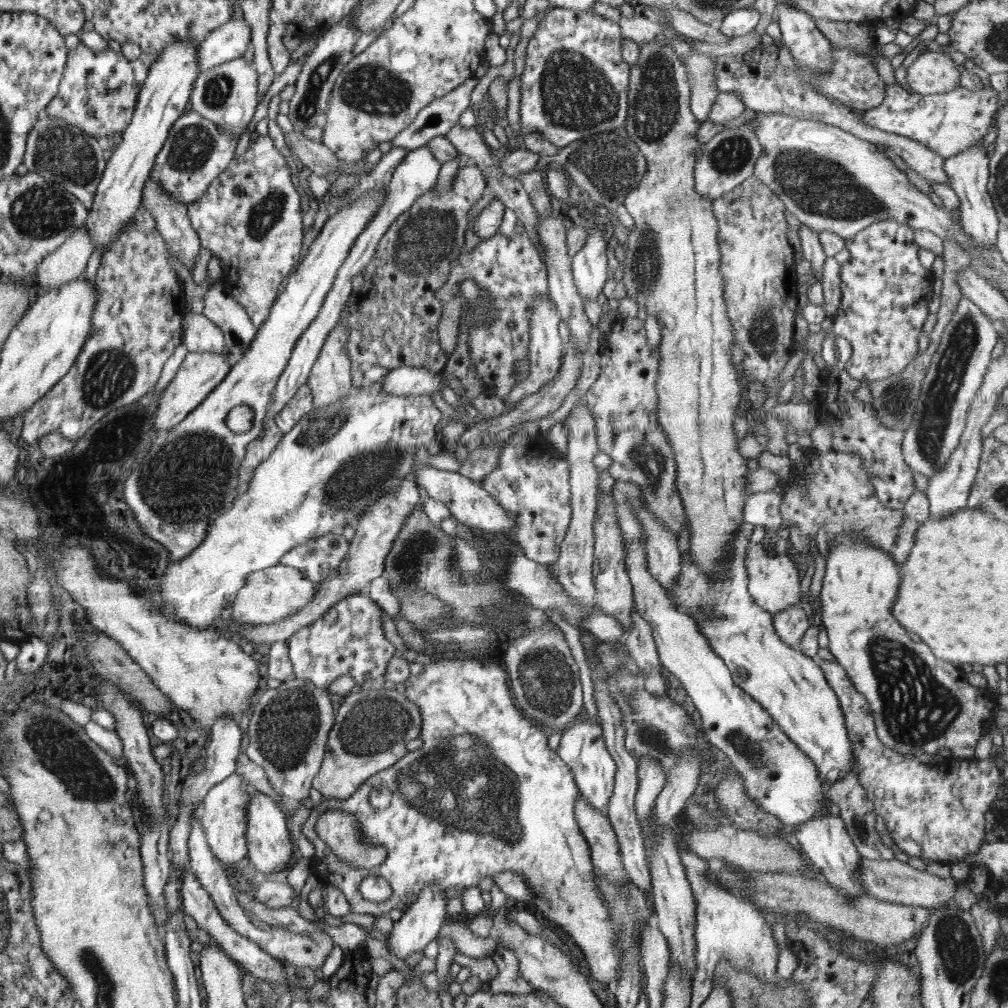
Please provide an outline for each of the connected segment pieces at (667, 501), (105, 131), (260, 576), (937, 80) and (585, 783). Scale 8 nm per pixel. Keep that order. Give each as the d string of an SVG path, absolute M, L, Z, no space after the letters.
M618 317L615 321L610 333L600 343L601 371L598 380L584 396L595 420L597 445L600 452L612 458L612 464L607 468L612 478L638 484L641 500L647 504L649 511L664 523L666 529L678 534L682 531L687 516L675 485L677 468L673 448L657 419L658 371L661 362L659 345L651 349L646 343L644 321L630 317Z
M80 44L78 49L68 51L68 63L65 65L60 90L42 115L69 122L102 141L112 134L122 134L132 122L150 68L161 56L159 52L152 52L142 53L137 59L127 59L110 48L94 53Z
M280 562L267 569L255 570L244 583L245 586L232 598L232 617L248 625L277 623L310 604L319 590L319 584L308 580L301 569Z
M926 51L906 69L906 82L915 93L942 94L960 85L960 69L949 55Z
M587 713L579 714L576 724L570 726L562 733L561 745L557 754L560 759L569 766L576 786L578 786L579 797L590 804L595 811L608 813L608 803L614 792L616 778L616 762L610 757L602 737L603 729L590 721Z

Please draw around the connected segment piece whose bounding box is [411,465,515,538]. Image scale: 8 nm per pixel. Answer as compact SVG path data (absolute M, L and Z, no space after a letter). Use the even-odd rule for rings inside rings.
M422 465L417 467L411 478L414 478L422 488L424 496L434 496L443 502L449 508L451 516L468 527L473 526L482 532L492 534L492 536L505 536L507 538L510 531L514 529L515 520L508 514L508 511L503 509L501 504L494 500L491 494L485 491L477 481L462 476L458 471L446 472L429 465Z

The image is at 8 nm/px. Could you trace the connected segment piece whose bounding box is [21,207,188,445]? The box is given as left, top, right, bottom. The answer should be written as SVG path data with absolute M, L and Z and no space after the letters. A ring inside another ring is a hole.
M143 207L142 209L144 211L134 217L135 225L120 234L102 256L94 282L98 292L93 314L94 326L86 339L84 350L65 378L48 395L38 399L30 410L22 412L21 438L29 445L50 433L60 433L77 441L109 412L142 399L156 385L164 362L182 342L182 318L187 314L187 304L184 302L188 302L188 299L184 298L184 288L170 261L171 252L157 228L156 217Z

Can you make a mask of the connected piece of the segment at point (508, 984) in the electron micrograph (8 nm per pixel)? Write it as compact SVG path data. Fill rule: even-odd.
M497 941L494 944L491 957L499 973L489 983L483 983L480 990L492 993L512 993L523 997L536 990L518 974L519 959L502 942Z

